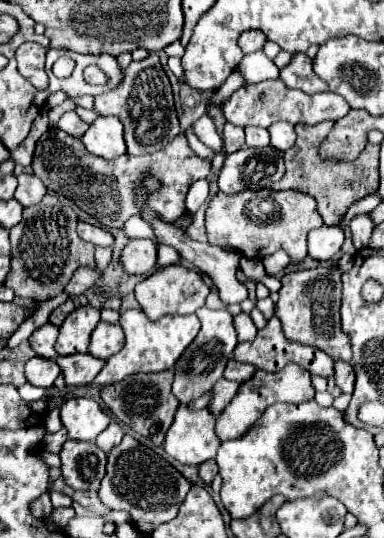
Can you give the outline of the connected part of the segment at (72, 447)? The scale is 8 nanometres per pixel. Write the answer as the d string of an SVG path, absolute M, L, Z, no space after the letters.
M65 441L61 447L63 479L73 489L99 489L105 477L107 455L95 443Z

